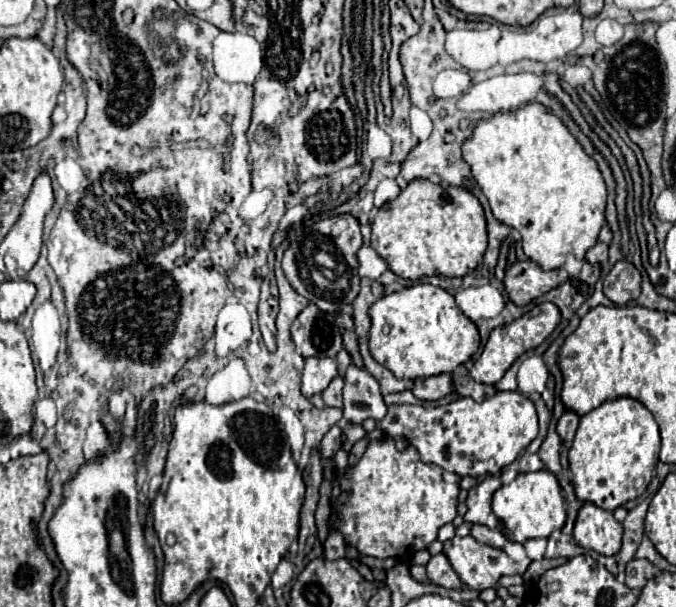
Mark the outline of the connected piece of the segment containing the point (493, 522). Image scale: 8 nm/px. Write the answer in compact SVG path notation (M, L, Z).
M488 476L482 482L478 482L474 488L470 488L468 498L466 498L468 512L464 514L464 520L472 524L484 524L488 528L496 528L498 520L490 508L490 502L492 502L492 494L500 486L502 482L498 476Z

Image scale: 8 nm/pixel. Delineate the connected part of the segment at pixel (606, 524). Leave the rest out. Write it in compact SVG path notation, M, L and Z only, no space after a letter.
M586 502L574 524L574 540L582 548L614 556L622 546L622 524L614 520L612 512Z

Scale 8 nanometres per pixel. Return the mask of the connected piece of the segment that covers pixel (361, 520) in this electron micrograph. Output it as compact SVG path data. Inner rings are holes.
M390 436L374 438L370 440L364 456L360 462L346 472L346 476L340 482L342 494L338 498L338 508L344 516L344 520L338 520L336 512L332 510L330 520L336 522L338 530L344 534L344 540L354 546L358 552L374 556L374 558L392 558L400 552L418 552L430 546L430 542L436 540L438 528L452 522L456 518L456 506L458 506L458 492L460 492L460 476L454 472L446 472L436 464L424 464L414 452L414 448L406 446L406 450L398 450L394 440ZM350 488L352 496L346 498L344 490Z

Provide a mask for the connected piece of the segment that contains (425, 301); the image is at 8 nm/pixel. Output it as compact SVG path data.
M414 284L382 296L370 308L370 352L376 362L392 370L396 378L428 378L450 374L468 362L480 348L476 324L464 316L452 294L432 284Z

